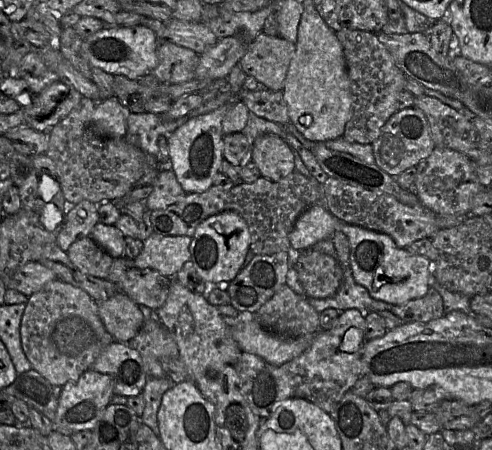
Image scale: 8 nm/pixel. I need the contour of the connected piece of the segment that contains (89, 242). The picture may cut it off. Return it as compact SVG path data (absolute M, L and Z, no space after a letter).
M91 236L77 239L66 253L80 272L100 279L107 278L114 260Z

